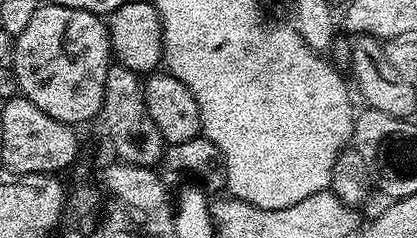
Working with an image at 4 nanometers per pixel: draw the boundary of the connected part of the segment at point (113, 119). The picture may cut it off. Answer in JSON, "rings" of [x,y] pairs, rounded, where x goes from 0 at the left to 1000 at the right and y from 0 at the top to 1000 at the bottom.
{"rings":[[[276,261],[261,269],[254,311],[247,504],[259,534],[254,571],[271,588],[276,651],[295,685],[372,710],[391,676],[398,609],[379,529],[369,529],[369,496],[360,496],[360,462],[350,462],[338,324]]]}

